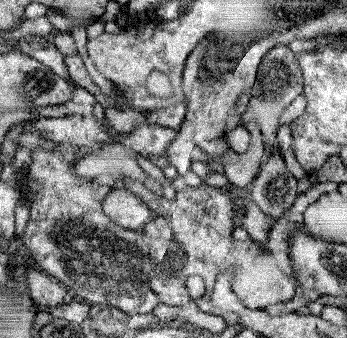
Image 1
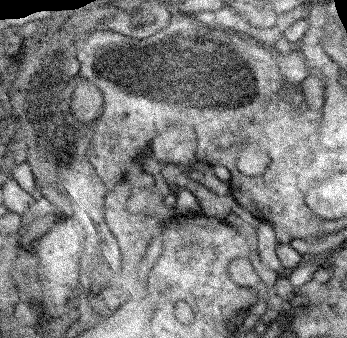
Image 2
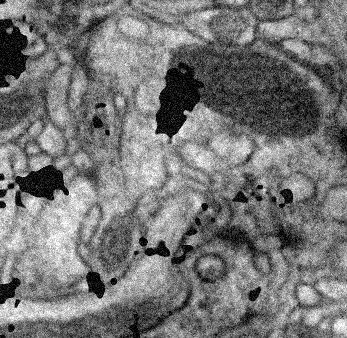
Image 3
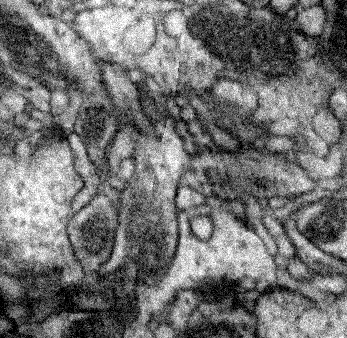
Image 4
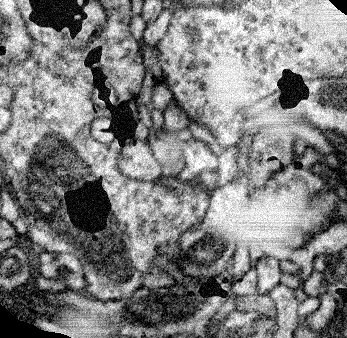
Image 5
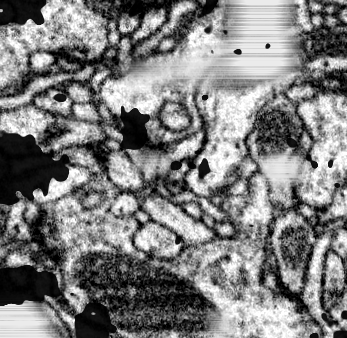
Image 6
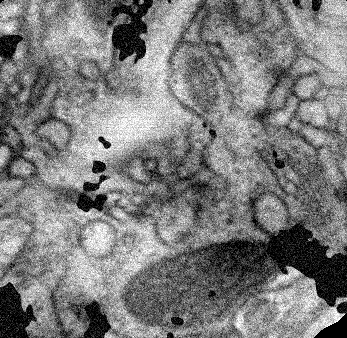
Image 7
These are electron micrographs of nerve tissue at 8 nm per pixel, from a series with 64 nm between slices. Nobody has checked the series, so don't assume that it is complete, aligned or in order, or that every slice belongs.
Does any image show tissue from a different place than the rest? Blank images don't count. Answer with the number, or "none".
none

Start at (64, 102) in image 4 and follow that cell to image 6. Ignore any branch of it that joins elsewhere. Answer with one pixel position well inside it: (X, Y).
(334, 278)

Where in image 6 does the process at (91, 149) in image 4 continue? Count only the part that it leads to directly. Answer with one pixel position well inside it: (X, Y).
(292, 239)

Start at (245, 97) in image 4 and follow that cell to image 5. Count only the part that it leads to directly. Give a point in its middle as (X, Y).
(136, 161)

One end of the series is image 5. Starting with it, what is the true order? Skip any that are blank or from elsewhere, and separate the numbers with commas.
5, 2, 7, 3, 6, 1, 4

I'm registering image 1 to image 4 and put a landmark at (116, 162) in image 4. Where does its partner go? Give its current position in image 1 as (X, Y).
(255, 149)

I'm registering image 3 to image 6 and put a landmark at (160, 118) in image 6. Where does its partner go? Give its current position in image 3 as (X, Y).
(226, 266)

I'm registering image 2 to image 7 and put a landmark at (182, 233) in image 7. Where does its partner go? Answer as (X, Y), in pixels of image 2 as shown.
(174, 125)

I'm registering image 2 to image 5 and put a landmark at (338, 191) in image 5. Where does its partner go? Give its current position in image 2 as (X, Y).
(38, 306)

